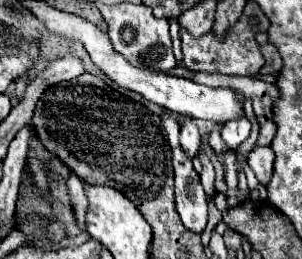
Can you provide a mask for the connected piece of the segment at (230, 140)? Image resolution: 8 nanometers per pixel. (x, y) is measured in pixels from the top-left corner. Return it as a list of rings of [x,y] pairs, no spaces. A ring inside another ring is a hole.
[[[246,116],[240,118],[240,120],[226,122],[220,134],[222,134],[222,140],[224,140],[226,148],[228,150],[236,150],[250,136],[250,122],[248,122]]]

